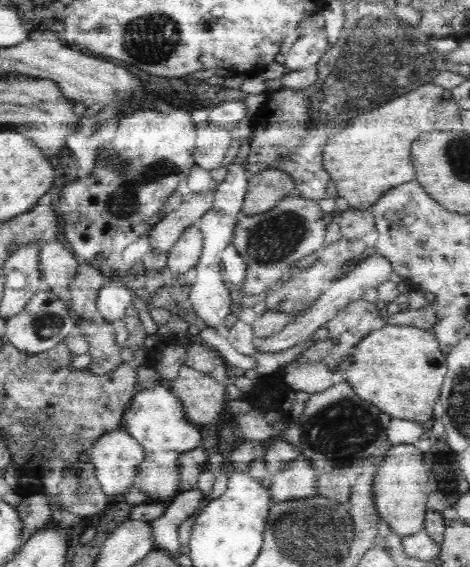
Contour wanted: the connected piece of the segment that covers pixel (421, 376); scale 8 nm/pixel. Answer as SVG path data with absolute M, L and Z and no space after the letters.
M392 324L368 333L354 345L350 358L337 366L337 371L340 370L362 400L372 402L394 418L416 422L432 418L432 408L441 395L448 372L446 356L440 351L438 339L431 330Z

